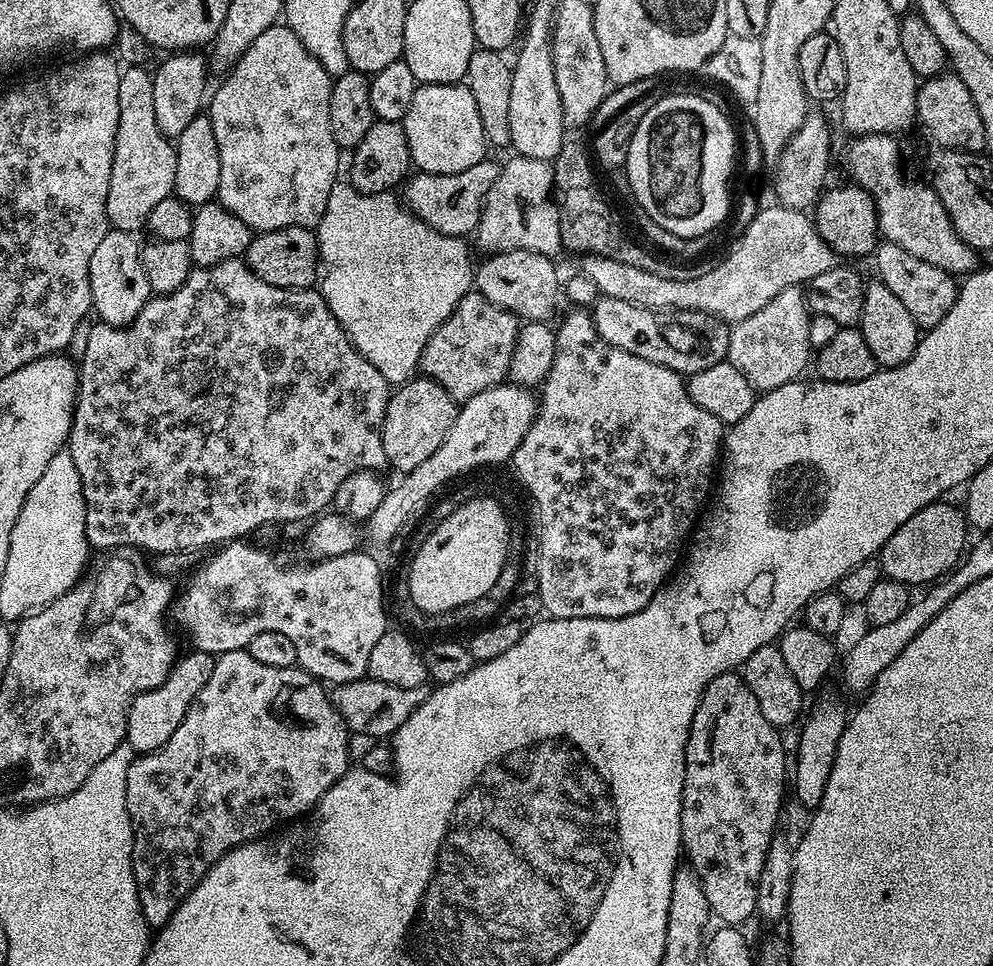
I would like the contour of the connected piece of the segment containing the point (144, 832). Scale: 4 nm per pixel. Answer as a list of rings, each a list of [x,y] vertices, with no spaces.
[[[243,648],[219,653],[216,656],[214,674],[210,674],[206,686],[198,690],[198,698],[194,698],[190,710],[186,710],[186,718],[182,718],[182,726],[178,726],[178,730],[170,734],[170,742],[166,742],[166,746],[153,752],[137,755],[126,774],[126,810],[130,814],[132,823],[132,869],[138,890],[138,902],[142,906],[142,914],[146,918],[149,929],[163,928],[164,923],[174,914],[174,910],[178,910],[178,906],[188,897],[188,892],[194,890],[196,883],[231,848],[237,848],[251,840],[259,840],[262,836],[275,833],[281,826],[311,812],[322,798],[322,794],[326,794],[326,790],[330,790],[330,786],[334,786],[334,782],[338,782],[338,778],[342,778],[350,767],[349,735],[348,723],[333,706],[329,689],[303,668],[295,666],[279,669],[275,666],[266,666],[265,663],[252,658]]]

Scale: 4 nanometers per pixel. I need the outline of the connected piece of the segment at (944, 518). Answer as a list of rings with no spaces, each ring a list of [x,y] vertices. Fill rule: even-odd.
[[[937,502],[918,510],[914,518],[902,522],[902,526],[898,526],[898,530],[894,530],[890,539],[880,547],[880,570],[887,579],[909,586],[928,586],[949,575],[960,563],[969,543],[970,525],[957,505],[955,508],[952,504],[944,503],[948,502]]]

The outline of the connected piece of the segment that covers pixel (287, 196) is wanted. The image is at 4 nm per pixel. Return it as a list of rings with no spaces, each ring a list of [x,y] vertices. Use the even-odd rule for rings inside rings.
[[[277,22],[270,25],[259,38],[254,38],[254,42],[250,42],[250,50],[246,50],[246,54],[242,54],[242,58],[238,58],[235,66],[221,79],[224,81],[217,86],[216,93],[214,93],[215,88],[211,93],[206,104],[206,115],[214,126],[214,138],[218,142],[218,158],[222,162],[222,178],[218,182],[216,191],[218,202],[223,208],[230,210],[230,214],[242,218],[242,222],[251,228],[253,233],[283,228],[312,230],[320,223],[322,214],[326,210],[326,202],[330,198],[330,190],[338,183],[339,176],[336,175],[339,172],[341,175],[342,172],[342,164],[340,168],[342,149],[334,142],[334,134],[330,134],[330,94],[333,79],[334,77],[306,50],[306,46],[302,46],[298,34],[294,34],[294,30],[290,30],[287,24]]]

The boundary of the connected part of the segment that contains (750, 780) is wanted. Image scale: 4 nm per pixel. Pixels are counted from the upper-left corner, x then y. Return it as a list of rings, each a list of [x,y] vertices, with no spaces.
[[[739,671],[723,672],[702,694],[698,702],[698,710],[694,714],[694,722],[690,726],[688,745],[686,746],[686,770],[684,771],[684,789],[682,790],[682,814],[680,815],[680,843],[687,863],[696,872],[702,890],[706,894],[708,911],[713,917],[720,919],[724,926],[744,926],[748,919],[756,916],[758,902],[758,878],[762,878],[762,866],[766,862],[768,847],[772,837],[777,835],[776,823],[780,820],[780,807],[784,804],[784,788],[786,792],[786,776],[784,780],[784,744],[780,741],[781,733],[762,714],[758,707],[758,698],[750,694],[750,686],[746,686],[743,675]]]

